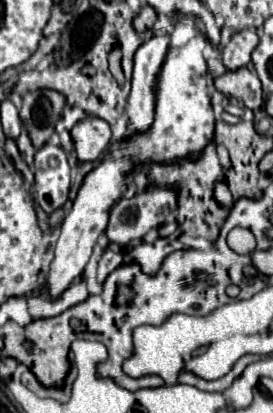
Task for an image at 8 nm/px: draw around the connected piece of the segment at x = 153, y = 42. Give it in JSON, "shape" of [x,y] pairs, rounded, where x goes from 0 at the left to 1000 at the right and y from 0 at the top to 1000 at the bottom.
{"shape":[[[623,82],[557,87],[491,131],[484,218],[476,218],[469,262],[462,262],[469,305],[454,329],[535,320],[557,305],[557,291],[564,291],[557,203],[571,203],[571,174],[586,174],[586,155],[601,150],[615,111],[623,111]]]}

